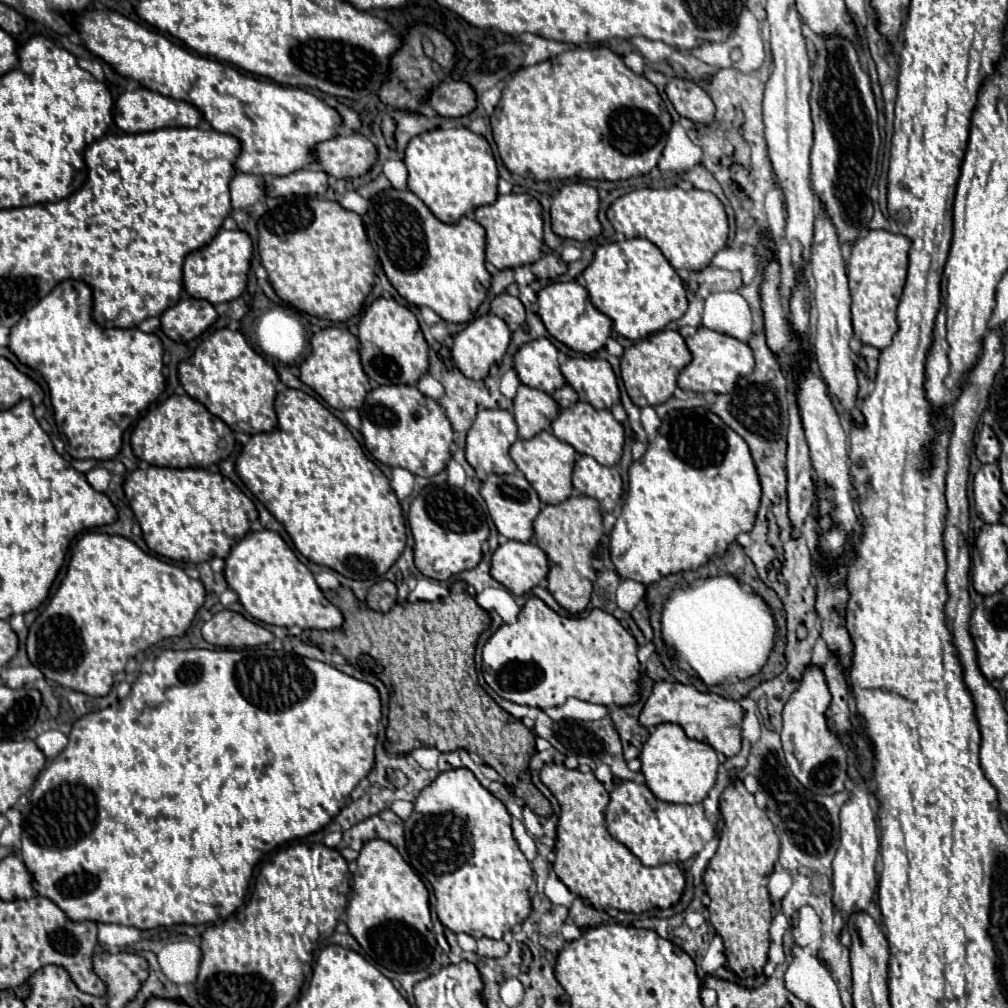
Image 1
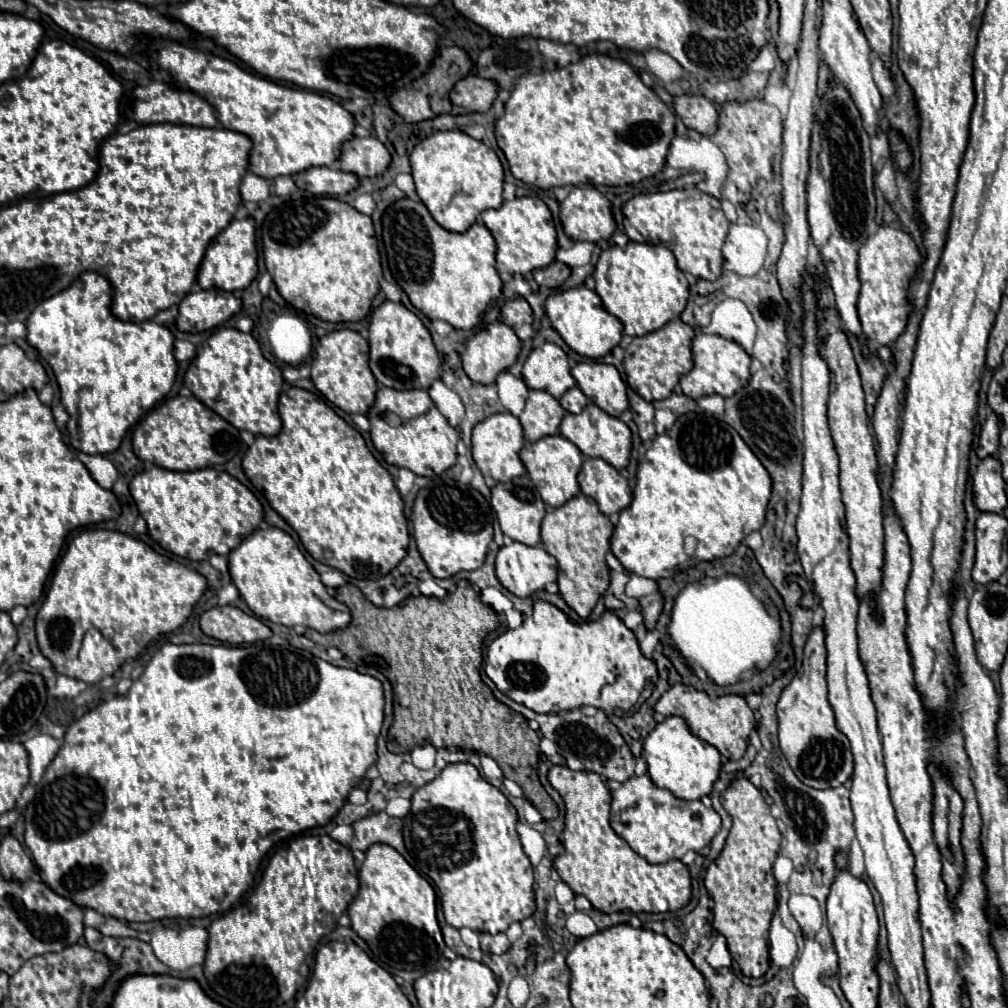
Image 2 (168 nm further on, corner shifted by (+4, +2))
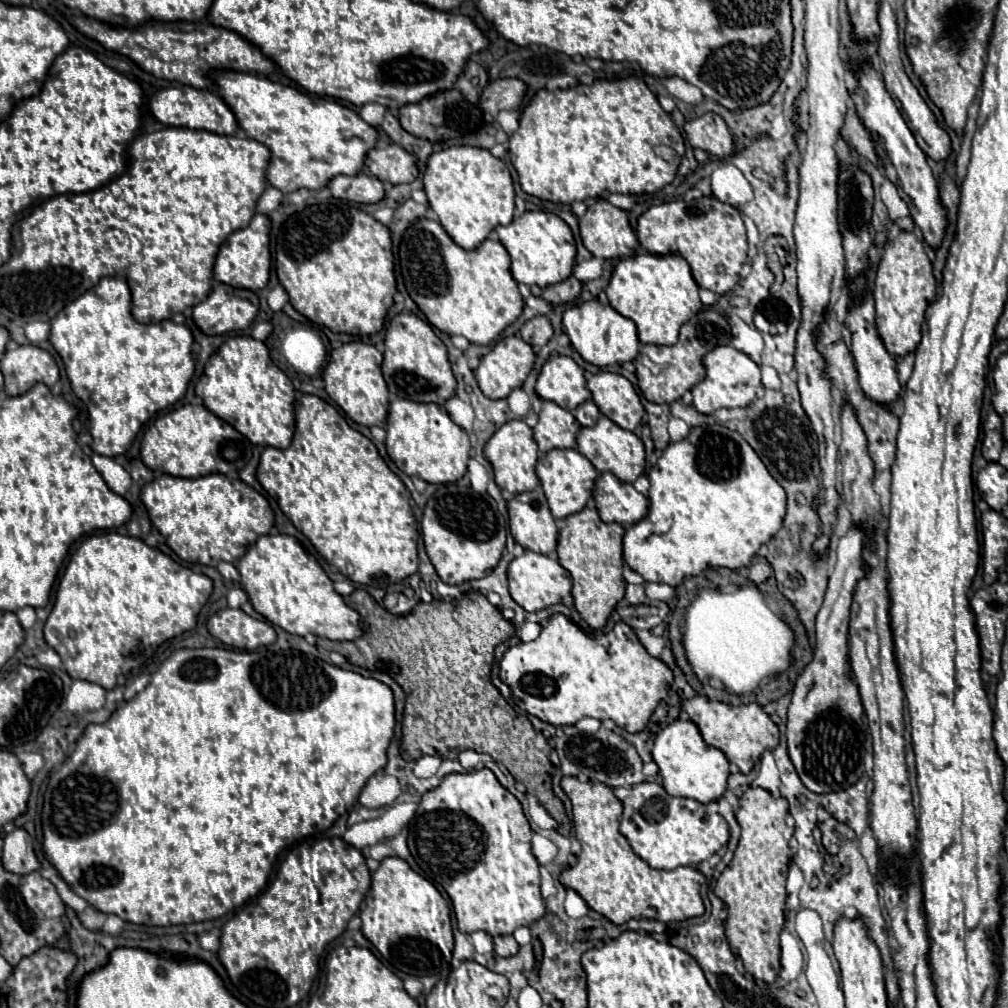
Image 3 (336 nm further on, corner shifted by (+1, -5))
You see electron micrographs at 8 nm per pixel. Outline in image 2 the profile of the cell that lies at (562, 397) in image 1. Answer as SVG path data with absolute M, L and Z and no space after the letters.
M575 386L575 388L567 390L567 392L559 398L559 404L561 404L567 412L571 412L571 414L579 414L579 412L585 408L587 398L585 398L583 392Z

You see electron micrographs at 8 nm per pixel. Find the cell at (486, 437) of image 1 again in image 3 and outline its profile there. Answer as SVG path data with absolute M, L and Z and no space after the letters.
M516 419L516 421L510 421L506 425L502 425L494 435L492 439L486 443L484 447L484 455L486 459L492 463L492 469L494 469L494 479L498 483L500 489L506 489L510 493L524 493L524 491L532 491L540 485L540 479L536 475L536 461L538 461L538 445L534 441L534 433L532 429Z

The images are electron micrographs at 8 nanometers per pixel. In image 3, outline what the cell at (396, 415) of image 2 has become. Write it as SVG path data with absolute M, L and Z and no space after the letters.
M394 399L388 411L386 449L398 469L426 483L452 483L464 477L470 459L468 433L458 427L442 405Z

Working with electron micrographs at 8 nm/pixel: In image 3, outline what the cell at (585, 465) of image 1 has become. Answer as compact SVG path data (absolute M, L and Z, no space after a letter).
M602 473L598 477L594 487L594 501L600 517L606 523L634 525L648 513L648 497L612 473Z

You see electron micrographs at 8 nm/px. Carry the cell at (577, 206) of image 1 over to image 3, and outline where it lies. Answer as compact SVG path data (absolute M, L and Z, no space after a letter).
M604 199L590 205L578 223L584 247L598 259L632 257L640 249L626 211Z

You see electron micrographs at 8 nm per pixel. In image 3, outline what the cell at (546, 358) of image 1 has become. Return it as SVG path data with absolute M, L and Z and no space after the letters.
M552 355L544 363L536 381L536 393L568 411L574 411L578 405L592 399L582 367L578 367L576 361L566 355Z

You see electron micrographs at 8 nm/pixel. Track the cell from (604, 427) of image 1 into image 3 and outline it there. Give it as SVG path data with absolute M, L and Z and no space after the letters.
M600 417L594 427L584 427L578 435L578 451L590 459L590 463L600 471L614 473L624 483L634 483L646 467L646 451L640 437L636 437L632 431L626 431L618 427L608 417Z

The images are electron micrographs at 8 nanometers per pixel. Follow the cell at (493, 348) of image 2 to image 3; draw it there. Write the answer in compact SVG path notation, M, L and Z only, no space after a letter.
M520 337L500 339L476 369L482 393L490 399L506 399L514 389L522 387L534 367L534 359L532 347Z

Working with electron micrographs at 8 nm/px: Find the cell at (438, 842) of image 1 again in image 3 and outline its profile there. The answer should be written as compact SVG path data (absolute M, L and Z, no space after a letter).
M484 767L480 771L446 775L436 789L422 795L408 829L408 847L422 869L422 875L432 883L442 885L448 895L454 895L452 905L462 933L482 929L492 937L510 935L516 927L530 925L546 913L546 905L540 895L540 865L530 843L534 831L530 829L520 801L500 785L490 769Z

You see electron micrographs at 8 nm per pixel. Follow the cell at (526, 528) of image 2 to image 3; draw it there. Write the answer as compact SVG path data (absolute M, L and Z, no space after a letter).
M538 487L508 501L510 531L524 549L536 553L552 553L558 543L558 527L548 509L544 491Z

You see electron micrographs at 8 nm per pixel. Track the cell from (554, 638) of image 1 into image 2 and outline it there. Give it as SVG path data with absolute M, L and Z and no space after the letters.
M545 600L533 602L533 612L519 628L489 644L485 672L505 696L543 714L595 706L615 716L631 716L651 696L657 680L655 662L641 654L635 634L611 610L595 622L577 624Z

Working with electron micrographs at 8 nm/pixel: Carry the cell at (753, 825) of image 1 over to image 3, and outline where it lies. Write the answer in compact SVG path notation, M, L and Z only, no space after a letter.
M750 787L740 797L740 809L736 813L736 821L742 827L740 843L734 853L732 863L720 875L716 883L716 895L728 907L728 919L724 921L726 937L732 947L736 947L746 973L754 979L772 983L780 973L780 931L784 927L784 907L786 907L786 877L788 877L788 863L790 863L790 839L794 829L786 825L788 815L788 801L784 797L772 797L770 791L760 787Z

